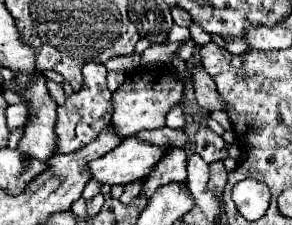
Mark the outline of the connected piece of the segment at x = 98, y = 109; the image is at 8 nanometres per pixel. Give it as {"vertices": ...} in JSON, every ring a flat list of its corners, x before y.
{"vertices":[[88,62,84,66,84,86,74,92,64,106,58,106,58,122,56,122,56,134,58,134,58,148,60,154,70,154,74,150,84,148,92,140,98,138,98,134,108,126,108,118,112,118,112,102,110,102,110,90,107,87,107,69,102,64]]}

